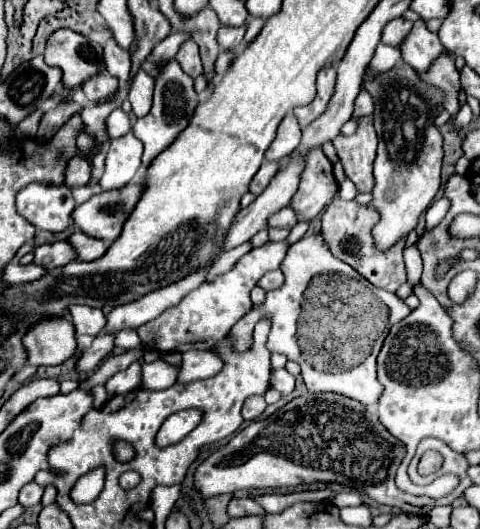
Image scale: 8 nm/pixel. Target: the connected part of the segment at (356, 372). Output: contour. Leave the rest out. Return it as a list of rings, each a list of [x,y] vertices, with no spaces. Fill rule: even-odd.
[[[321,233],[303,237],[289,247],[281,271],[285,285],[267,293],[265,303],[253,305],[231,329],[231,349],[245,353],[253,345],[255,323],[269,315],[273,325],[267,349],[283,353],[289,361],[301,365],[309,393],[339,393],[369,407],[383,395],[377,379],[377,355],[389,327],[407,315],[407,305],[389,291],[367,283],[351,265],[339,261],[327,249]],[[371,355],[371,363],[365,359]]]

